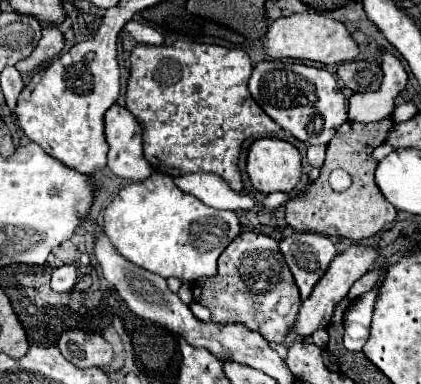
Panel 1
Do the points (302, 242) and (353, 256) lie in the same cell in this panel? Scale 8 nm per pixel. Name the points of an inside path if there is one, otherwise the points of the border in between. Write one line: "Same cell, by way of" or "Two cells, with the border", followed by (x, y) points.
Two cells, with the border (303, 302), (310, 298), (316, 283), (325, 275), (330, 263), (339, 252)

